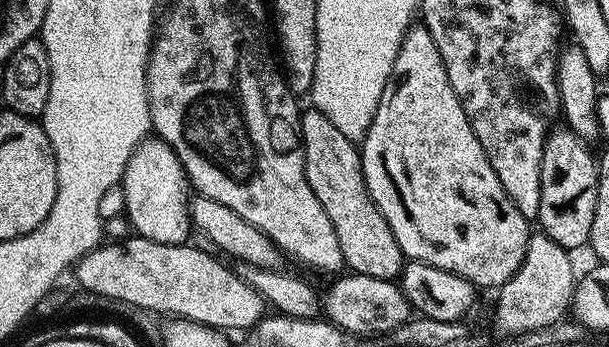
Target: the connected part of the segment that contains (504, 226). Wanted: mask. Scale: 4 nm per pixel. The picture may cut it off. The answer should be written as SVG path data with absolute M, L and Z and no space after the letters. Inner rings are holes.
M421 23L412 25L410 32L406 34L405 40L402 41L402 47L396 57L392 75L384 87L384 95L380 95L380 103L376 107L372 127L360 143L360 152L367 190L392 229L392 234L395 235L399 247L402 248L403 258L428 263L432 267L440 267L444 271L452 271L469 281L471 285L475 287L483 285L484 288L491 289L491 291L497 290L504 282L514 277L514 273L520 267L526 249L530 245L532 229L526 226L529 225L528 219L516 208L512 198L504 191L492 163L486 157L480 139L476 139L476 131L456 95L456 91L452 91L452 83L448 83L448 71L444 67L444 59L440 59L440 47L436 47L436 39L432 39L432 35L428 32L426 26Z

